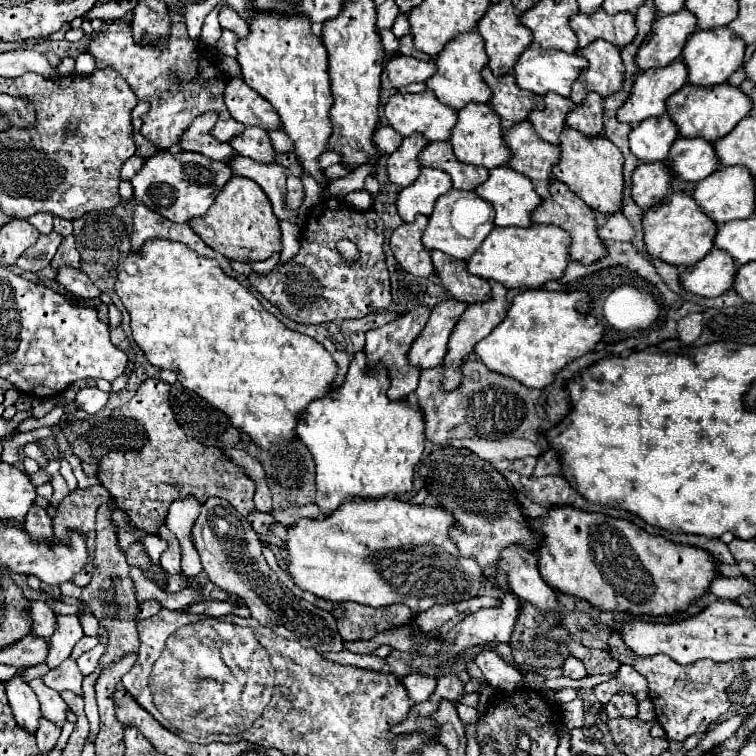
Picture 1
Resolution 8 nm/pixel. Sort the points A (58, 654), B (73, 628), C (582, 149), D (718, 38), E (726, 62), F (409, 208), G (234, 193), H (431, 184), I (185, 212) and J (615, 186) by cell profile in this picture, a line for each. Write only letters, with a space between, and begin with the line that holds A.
A B
C J
D E
F H
G
I

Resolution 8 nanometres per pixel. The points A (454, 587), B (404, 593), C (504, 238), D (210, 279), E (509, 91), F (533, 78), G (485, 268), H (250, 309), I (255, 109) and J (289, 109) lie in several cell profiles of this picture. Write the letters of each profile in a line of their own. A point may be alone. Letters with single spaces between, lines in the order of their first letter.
A B
C G
D H
E
F
I
J

